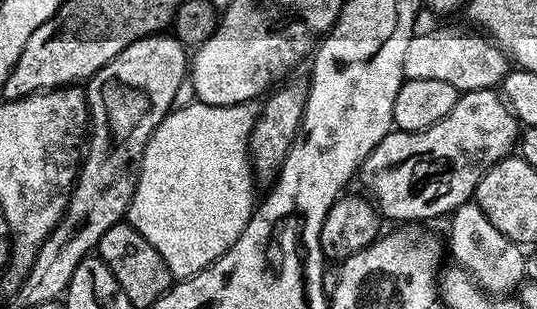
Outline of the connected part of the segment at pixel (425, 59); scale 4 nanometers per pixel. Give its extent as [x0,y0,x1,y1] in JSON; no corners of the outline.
[402,29,510,91]

